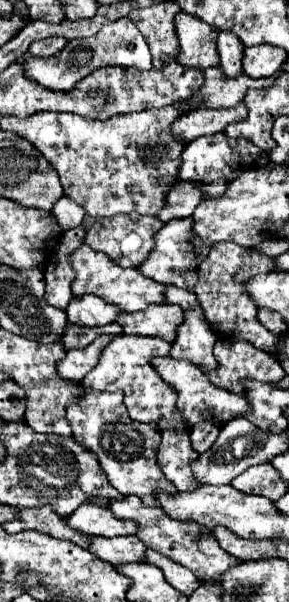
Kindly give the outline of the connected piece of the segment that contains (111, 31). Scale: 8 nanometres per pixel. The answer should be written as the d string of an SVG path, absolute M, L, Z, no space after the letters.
M121 18L117 22L105 24L97 36L83 38L83 40L71 40L59 54L55 54L51 58L45 58L45 60L29 58L23 64L23 68L31 80L35 80L37 84L41 84L49 90L61 90L61 92L69 92L81 78L85 78L87 74L91 74L93 70L97 70L101 66L135 66L141 70L151 68L149 46L147 46L145 38L141 36L141 32L137 30L137 26L133 22L129 22L129 18Z

